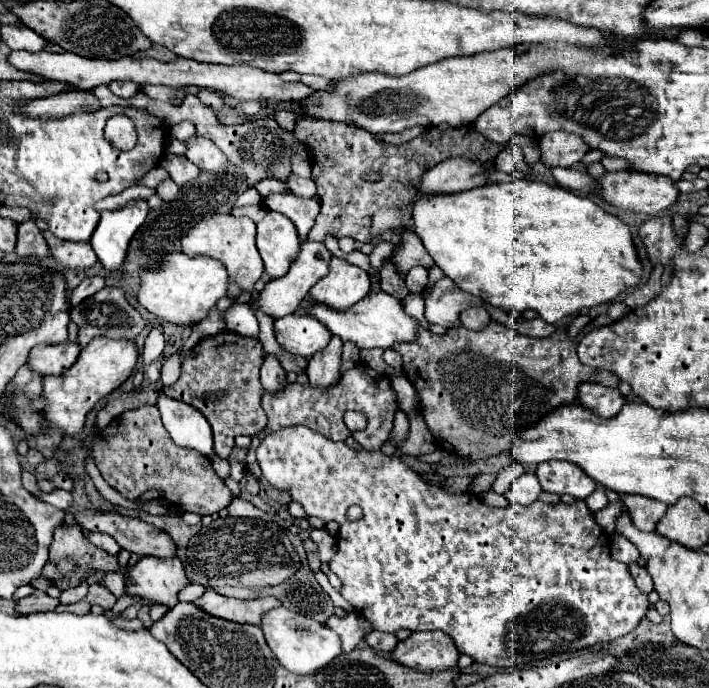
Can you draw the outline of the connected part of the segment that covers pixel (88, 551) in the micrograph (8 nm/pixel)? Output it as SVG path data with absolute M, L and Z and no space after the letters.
M60 525L58 529L54 529L54 539L50 545L50 561L42 569L42 577L48 579L54 587L58 587L58 581L62 579L62 575L56 569L56 561L64 557L72 557L78 563L76 571L72 573L74 587L82 583L82 579L86 577L86 569L92 569L94 573L112 571L112 555L110 553L106 555L96 545L90 545L90 541L86 541L78 525Z

